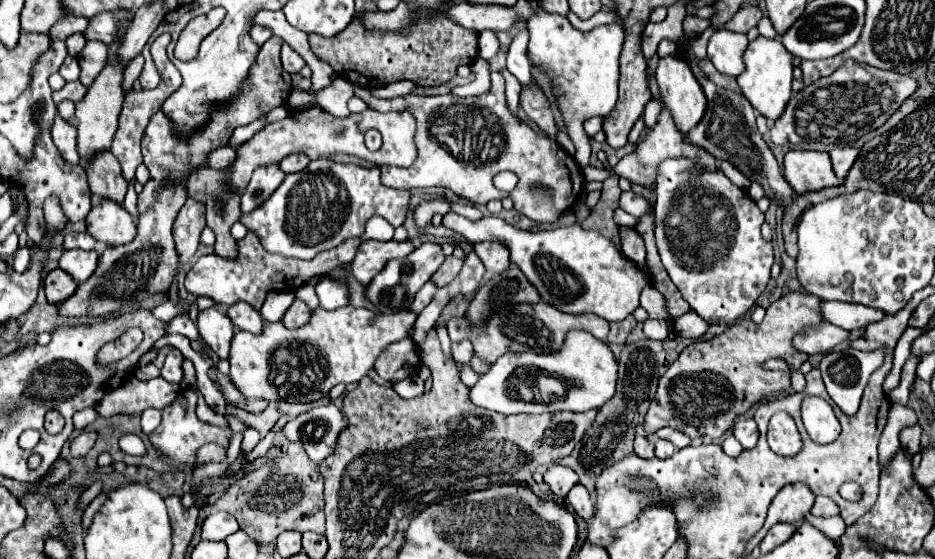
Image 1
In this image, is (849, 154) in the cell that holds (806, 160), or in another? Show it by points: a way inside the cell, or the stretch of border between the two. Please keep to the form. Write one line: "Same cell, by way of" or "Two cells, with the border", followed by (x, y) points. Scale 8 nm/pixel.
Two cells, with the border (829, 153), (831, 157), (831, 164), (834, 173), (836, 174), (836, 177), (839, 177), (840, 179), (844, 180)

